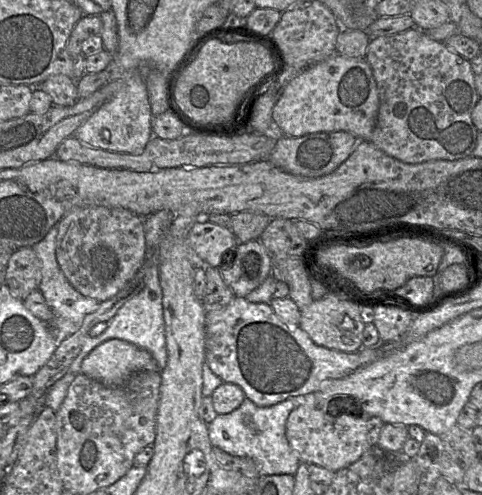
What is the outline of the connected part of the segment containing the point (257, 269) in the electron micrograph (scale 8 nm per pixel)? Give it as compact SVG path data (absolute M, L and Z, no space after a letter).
M251 240L238 243L233 250L223 254L223 265L219 267L221 276L227 286L232 290L235 297L246 298L246 296L260 286L266 278L272 275L272 256L259 240Z

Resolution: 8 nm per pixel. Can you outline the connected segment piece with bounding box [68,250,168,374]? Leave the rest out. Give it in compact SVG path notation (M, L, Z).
M149 250L143 265L143 288L132 299L127 301L109 321L107 329L97 337L87 335L84 338L79 354L69 367L69 372L79 374L85 357L98 345L109 339L127 341L141 349L148 351L155 359L158 371L165 368L168 360L166 348L165 322L162 307L162 289L159 279L159 266L156 259L156 250Z

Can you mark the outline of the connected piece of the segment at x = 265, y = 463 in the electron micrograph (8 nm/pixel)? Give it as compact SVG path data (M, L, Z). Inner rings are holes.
M245 397L242 404L229 414L217 415L208 425L208 437L212 446L226 453L252 459L261 475L295 475L300 465L297 454L286 438L286 421L301 399L287 399L269 407L258 407ZM250 415L252 423L244 424L244 417Z

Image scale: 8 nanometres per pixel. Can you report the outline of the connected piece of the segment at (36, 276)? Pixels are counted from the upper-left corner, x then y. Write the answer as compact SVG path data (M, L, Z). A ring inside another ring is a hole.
M31 247L15 250L5 273L5 284L13 297L23 301L31 292L38 290L41 280L40 262Z

